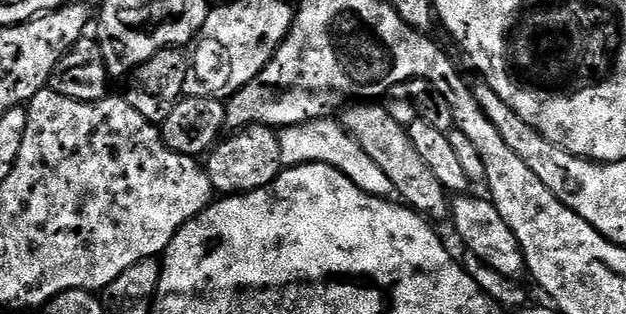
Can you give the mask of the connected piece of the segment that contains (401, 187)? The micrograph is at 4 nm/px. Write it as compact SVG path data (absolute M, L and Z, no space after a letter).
M380 103L350 104L353 105L339 117L339 123L345 129L345 133L364 150L371 162L375 162L375 166L379 166L379 170L383 170L383 174L387 174L387 178L391 178L396 195L401 195L400 199L406 205L412 206L421 214L435 211L447 198L446 191L433 179L419 154L415 154L415 146L411 146L406 125L395 122L395 118L391 118L391 114L387 114L387 110Z

